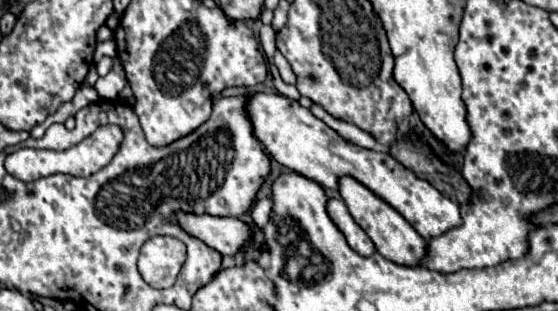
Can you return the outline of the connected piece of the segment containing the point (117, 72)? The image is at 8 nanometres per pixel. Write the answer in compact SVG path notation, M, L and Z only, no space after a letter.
M118 60L114 64L114 68L104 78L98 78L98 82L94 84L100 98L110 100L110 102L118 98L118 94L122 92L124 86L126 86L126 76L124 76L124 68L122 68L122 64Z

